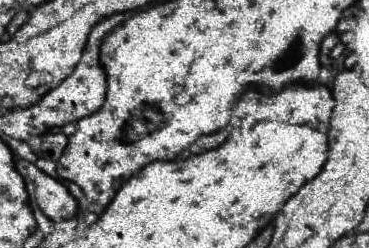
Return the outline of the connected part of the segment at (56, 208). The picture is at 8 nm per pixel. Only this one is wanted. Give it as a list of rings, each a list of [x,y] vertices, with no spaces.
[[[26,164],[24,168],[24,178],[32,180],[36,190],[34,190],[34,200],[36,206],[42,210],[42,214],[46,214],[52,222],[64,220],[74,216],[76,212],[76,202],[70,196],[68,188],[60,182],[54,180],[50,176],[46,176],[44,172],[40,172],[34,164]]]

